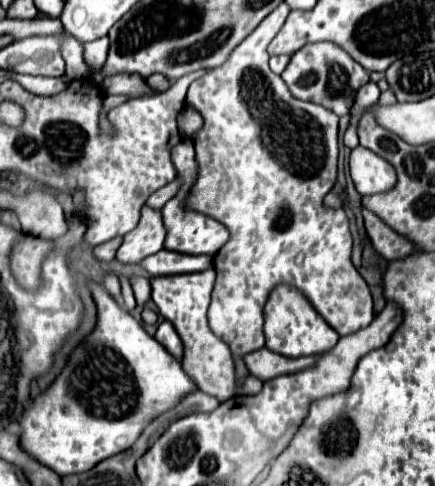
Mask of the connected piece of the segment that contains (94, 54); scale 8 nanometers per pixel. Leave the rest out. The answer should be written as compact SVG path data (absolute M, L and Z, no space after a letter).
M105 36L97 42L91 42L91 44L85 44L85 58L89 58L89 62L93 62L95 70L101 68L101 64L105 62L105 58L108 56L109 51L109 38Z

